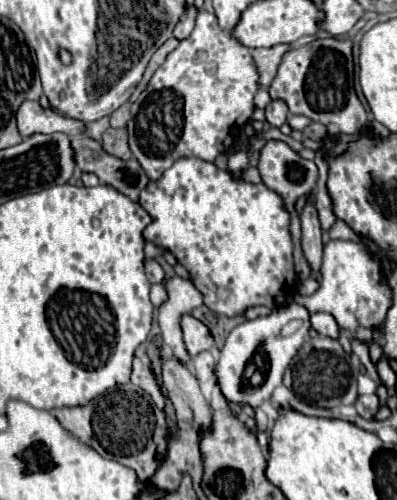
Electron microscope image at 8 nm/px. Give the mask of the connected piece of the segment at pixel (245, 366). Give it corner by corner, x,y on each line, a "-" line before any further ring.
300,303
280,305
266,317
244,321
234,327
226,339
224,349
220,351
220,359
216,365
216,381
226,401
236,405
250,405
252,409
268,401
272,391
282,383
286,367
298,353
310,329
310,313

